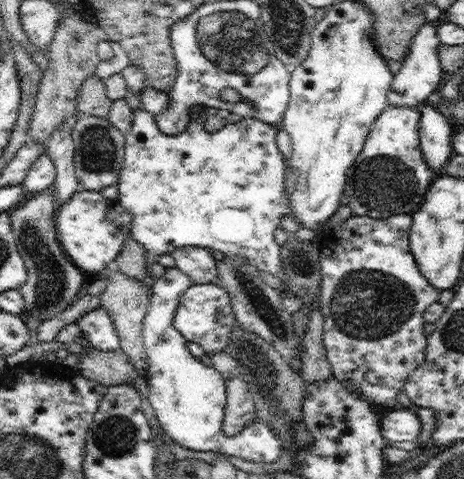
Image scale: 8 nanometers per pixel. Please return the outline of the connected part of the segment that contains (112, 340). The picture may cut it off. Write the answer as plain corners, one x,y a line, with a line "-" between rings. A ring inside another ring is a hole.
100,306
78,319
76,324
82,329
89,344
98,350
118,350
120,339
112,317

